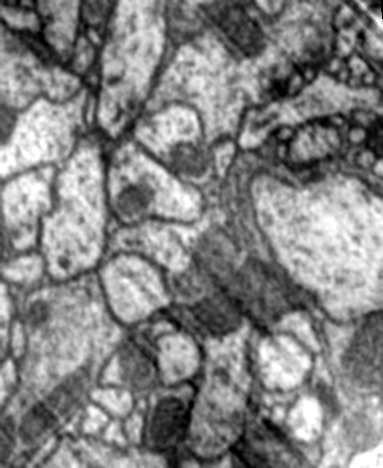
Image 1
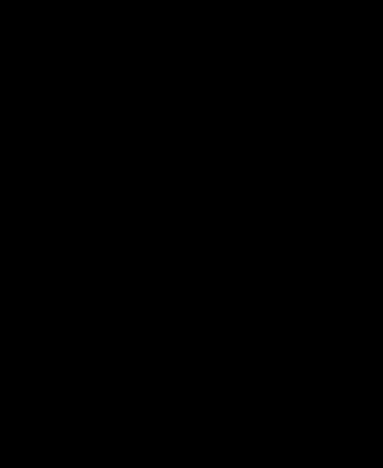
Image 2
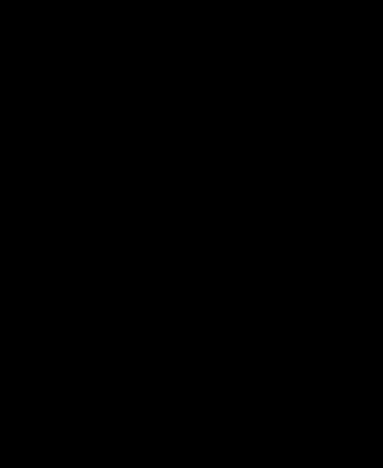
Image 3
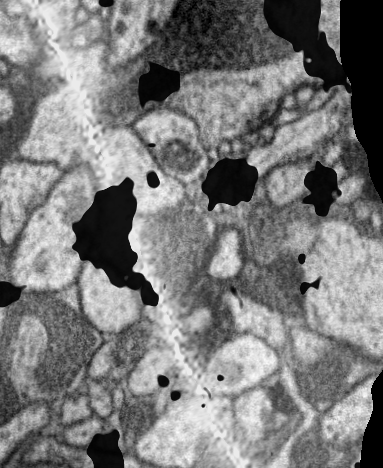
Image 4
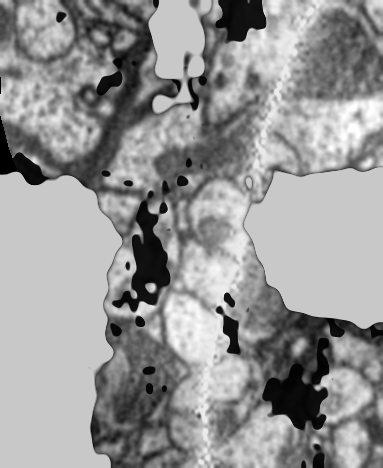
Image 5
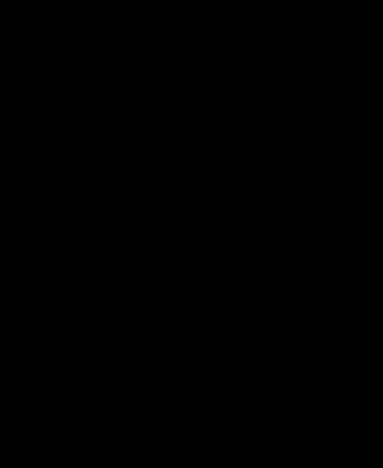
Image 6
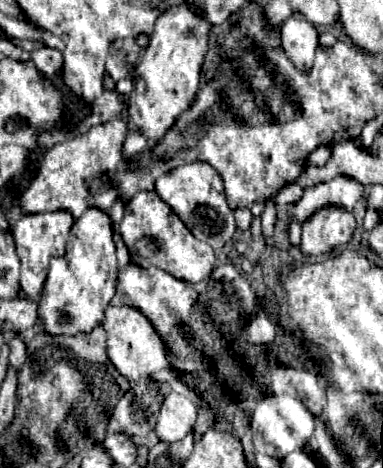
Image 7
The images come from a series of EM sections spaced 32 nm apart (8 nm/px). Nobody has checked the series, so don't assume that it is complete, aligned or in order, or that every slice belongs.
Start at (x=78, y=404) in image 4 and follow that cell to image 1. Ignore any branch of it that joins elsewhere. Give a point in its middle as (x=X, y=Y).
(x=94, y=420)

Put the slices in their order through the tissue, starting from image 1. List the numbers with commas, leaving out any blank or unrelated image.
1, 7, 5, 4

